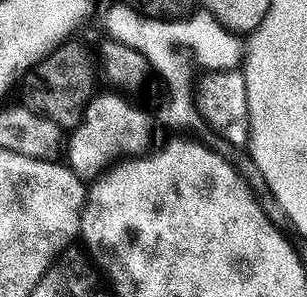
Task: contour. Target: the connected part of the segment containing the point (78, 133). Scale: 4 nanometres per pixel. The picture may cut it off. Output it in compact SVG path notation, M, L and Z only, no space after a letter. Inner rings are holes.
M94 94L85 106L85 116L81 118L81 124L72 128L70 135L73 136L70 139L68 136L67 165L79 176L89 177L94 173L104 172L110 165L126 157L136 157L148 148L145 147L149 143L148 117L139 108L132 107L124 99L124 94L113 94L117 95Z

